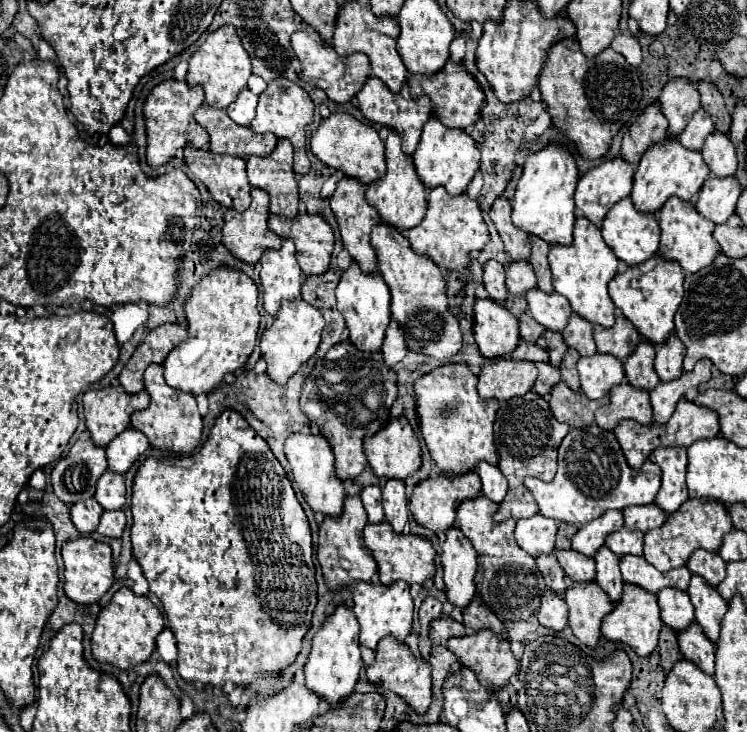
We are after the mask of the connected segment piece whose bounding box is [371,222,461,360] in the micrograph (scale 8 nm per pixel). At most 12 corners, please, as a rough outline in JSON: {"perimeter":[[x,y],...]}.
{"perimeter":[[387,222],[373,228],[379,274],[407,346],[461,350],[443,270]]}

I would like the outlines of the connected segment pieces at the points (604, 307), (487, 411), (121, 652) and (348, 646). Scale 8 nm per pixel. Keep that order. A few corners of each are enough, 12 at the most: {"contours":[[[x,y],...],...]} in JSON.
{"contours":[[[585,216],[549,250],[553,288],[575,314],[611,326],[619,260]],[[451,362],[415,382],[423,442],[441,472],[497,464],[499,400]],[[119,588],[91,636],[97,662],[131,668],[165,628],[149,596]],[[339,604],[311,640],[307,688],[345,700],[363,666],[353,608]]]}

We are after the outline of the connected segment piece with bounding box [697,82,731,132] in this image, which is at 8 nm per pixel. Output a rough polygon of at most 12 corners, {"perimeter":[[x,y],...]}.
{"perimeter":[[713,82],[697,84],[701,106],[717,130],[729,132],[731,114]]}

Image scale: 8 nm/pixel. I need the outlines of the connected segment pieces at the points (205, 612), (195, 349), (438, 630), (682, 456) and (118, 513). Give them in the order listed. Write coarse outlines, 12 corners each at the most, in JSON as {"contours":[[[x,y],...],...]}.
{"contours":[[[223,410],[133,480],[133,556],[187,682],[301,650],[311,526]],[[219,266],[187,296],[165,358],[183,392],[215,390],[253,352],[257,284]],[[451,616],[431,620],[429,636],[445,644],[451,636],[463,636],[465,626]],[[659,446],[655,504],[675,512],[689,498],[687,448]],[[123,510],[103,512],[97,532],[121,538],[125,528]]]}

